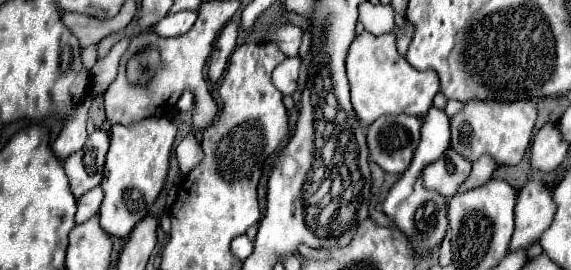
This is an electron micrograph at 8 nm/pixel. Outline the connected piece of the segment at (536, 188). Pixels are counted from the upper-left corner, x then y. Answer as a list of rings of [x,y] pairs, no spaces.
[[[541,180],[527,182],[517,196],[515,232],[509,250],[527,250],[533,242],[539,242],[541,234],[551,226],[553,216],[555,204],[549,186]]]

